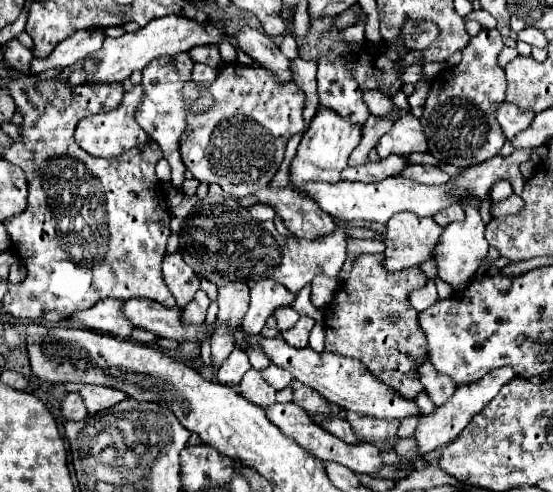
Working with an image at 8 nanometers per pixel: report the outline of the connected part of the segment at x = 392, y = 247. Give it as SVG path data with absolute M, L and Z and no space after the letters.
M401 212L387 222L385 234L385 266L391 272L423 264L431 258L443 228L433 218L421 218Z

